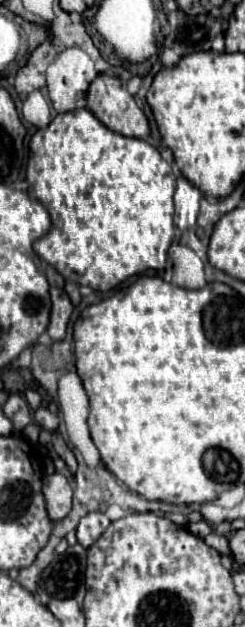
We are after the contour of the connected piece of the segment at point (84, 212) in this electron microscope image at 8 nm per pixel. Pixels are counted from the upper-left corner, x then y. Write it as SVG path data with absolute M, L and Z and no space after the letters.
M90 110L58 114L46 130L38 130L32 136L30 150L32 156L26 167L28 195L38 200L52 218L50 232L34 242L40 258L52 264L64 278L103 293L134 274L166 266L166 254L174 240L173 196L181 174L175 160L170 168L154 146L140 138L112 132Z

